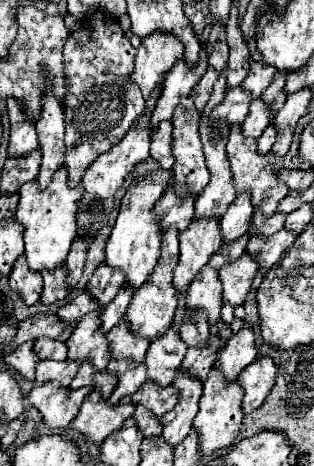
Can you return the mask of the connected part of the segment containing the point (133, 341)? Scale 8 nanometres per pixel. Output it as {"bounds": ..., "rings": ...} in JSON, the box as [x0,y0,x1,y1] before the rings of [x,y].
{"bounds":[107,319,149,363],"rings":[[[121,319],[119,325],[115,325],[115,329],[111,329],[107,333],[107,341],[109,341],[109,349],[111,349],[111,361],[143,363],[149,341],[129,333],[127,325],[123,325],[123,323],[125,321]]]}

